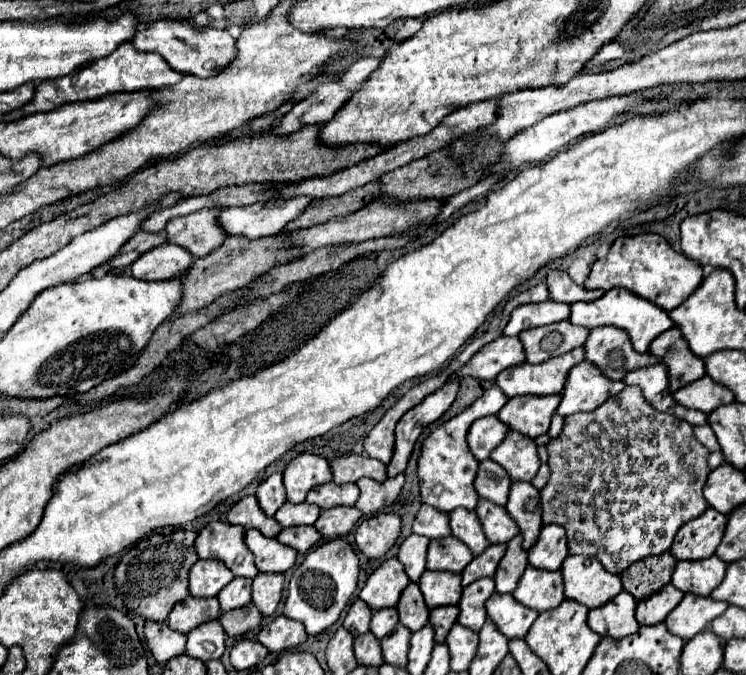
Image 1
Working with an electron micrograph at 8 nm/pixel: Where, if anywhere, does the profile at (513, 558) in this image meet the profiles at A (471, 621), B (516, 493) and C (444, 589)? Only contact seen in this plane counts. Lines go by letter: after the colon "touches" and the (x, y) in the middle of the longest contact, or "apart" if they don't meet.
A: touches (494, 583)
B: touches (521, 542)
C: apart

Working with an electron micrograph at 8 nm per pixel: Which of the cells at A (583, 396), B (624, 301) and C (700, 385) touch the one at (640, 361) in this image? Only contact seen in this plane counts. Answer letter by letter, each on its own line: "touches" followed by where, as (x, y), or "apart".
A: touches (601, 372)
B: touches (627, 335)
C: apart

